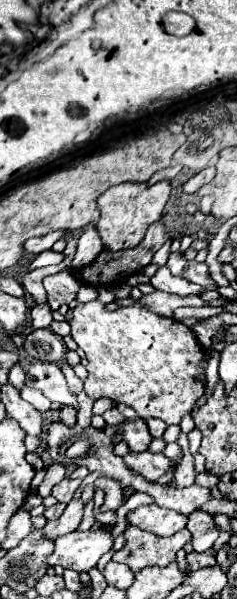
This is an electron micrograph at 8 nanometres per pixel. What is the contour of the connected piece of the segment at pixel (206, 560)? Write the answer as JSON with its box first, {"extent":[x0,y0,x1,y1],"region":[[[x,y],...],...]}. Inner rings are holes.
{"extent":[187,549,215,569],"region":[[[209,549],[209,551],[205,551],[205,553],[197,553],[197,551],[193,551],[193,553],[187,555],[187,563],[189,563],[191,569],[211,567],[211,565],[215,565],[215,551],[213,551],[213,549]]]}

